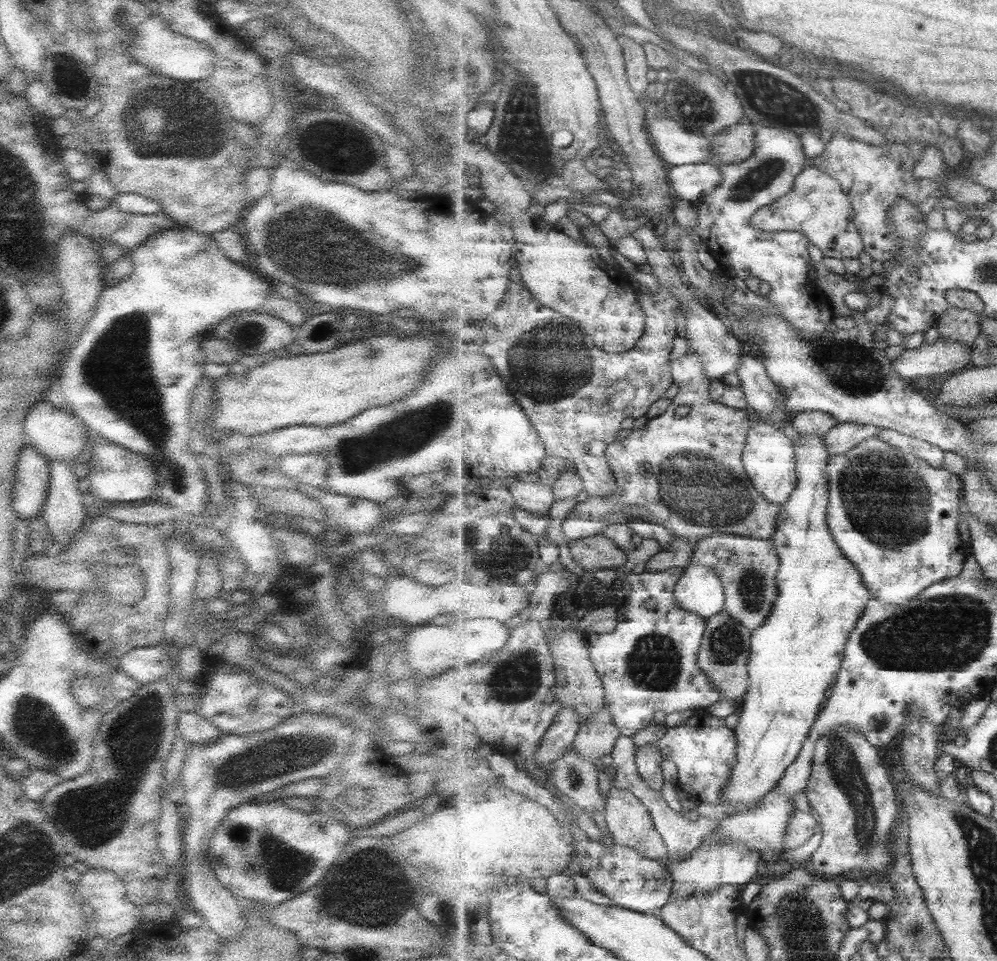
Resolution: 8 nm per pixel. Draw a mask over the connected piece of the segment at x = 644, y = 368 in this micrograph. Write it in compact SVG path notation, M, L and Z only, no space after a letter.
M513 282L513 290L505 294L505 300L500 302L497 314L489 314L489 318L477 322L477 328L463 330L468 341L477 344L477 348L481 346L481 352L492 359L496 371L508 383L509 391L516 396L517 402L544 439L548 454L571 462L583 479L584 490L591 497L616 493L616 476L605 456L591 456L587 453L589 444L595 440L601 440L607 445L614 443L625 418L645 417L655 402L666 397L671 388L675 388L671 350L673 340L677 338L678 317L675 310L679 308L680 300L669 289L661 286L653 293L641 294L640 304L648 316L647 330L644 337L637 341L636 348L627 353L608 353L601 350L593 338L573 320L543 306L523 284L517 282Z

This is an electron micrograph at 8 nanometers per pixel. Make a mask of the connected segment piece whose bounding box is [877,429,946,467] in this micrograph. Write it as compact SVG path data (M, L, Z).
M883 429L878 436L881 440L888 442L891 446L900 451L914 454L919 458L925 459L930 465L935 467L943 464L943 456L946 450L935 446L926 440L915 438L906 434L901 434L898 430Z

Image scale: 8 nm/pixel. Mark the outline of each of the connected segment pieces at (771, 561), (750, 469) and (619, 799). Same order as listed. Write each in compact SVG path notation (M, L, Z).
M718 532L694 543L690 565L703 565L716 570L724 582L726 601L723 612L753 632L760 629L771 616L777 597L780 596L776 579L780 570L780 555L775 542L772 539Z
M765 422L754 423L748 432L743 454L744 467L753 486L773 504L783 506L795 492L799 475L796 471L796 445L783 430Z
M612 787L607 794L608 801L606 811L602 814L602 822L612 835L613 844L623 845L640 851L645 858L654 861L663 861L669 857L668 847L665 846L664 838L656 829L651 813L645 804L641 803L637 796L630 790Z

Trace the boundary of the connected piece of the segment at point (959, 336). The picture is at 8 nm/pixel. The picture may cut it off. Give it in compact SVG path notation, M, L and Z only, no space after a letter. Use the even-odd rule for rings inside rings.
M953 308L939 321L938 328L941 340L959 342L966 347L973 346L981 334L981 316L969 309Z

